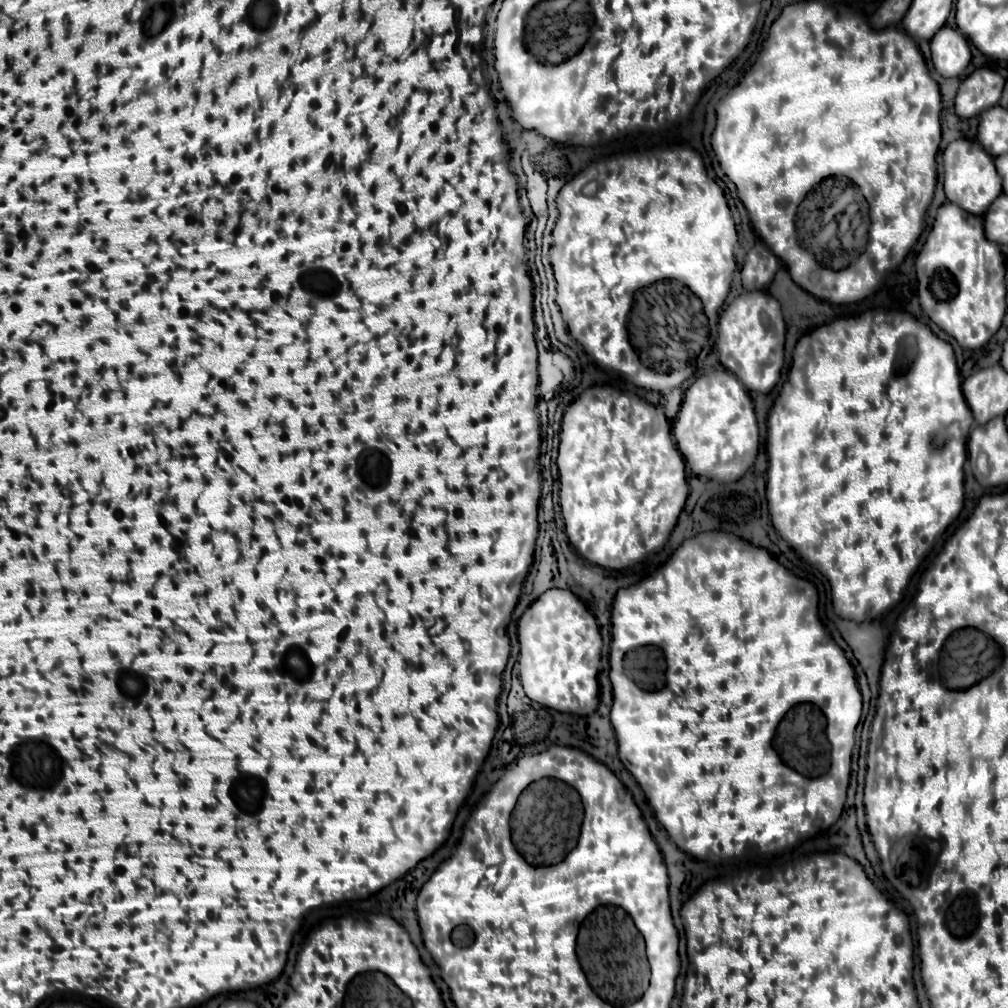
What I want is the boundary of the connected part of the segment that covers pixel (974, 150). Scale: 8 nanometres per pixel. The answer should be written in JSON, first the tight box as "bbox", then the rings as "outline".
{"bbox":[944,139,1002,215],"outline":[[[954,139],[944,155],[944,191],[948,201],[960,205],[968,213],[984,215],[984,209],[1002,193],[1002,179],[994,167],[994,159],[982,149],[982,145],[974,139]]]}

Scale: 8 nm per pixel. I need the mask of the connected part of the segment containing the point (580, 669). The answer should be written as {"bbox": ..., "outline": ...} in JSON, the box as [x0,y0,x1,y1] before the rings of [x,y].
{"bbox":[518,589,602,715],"outline":[[[548,589],[518,621],[520,683],[524,693],[550,709],[590,715],[598,707],[602,637],[594,615],[570,589]]]}

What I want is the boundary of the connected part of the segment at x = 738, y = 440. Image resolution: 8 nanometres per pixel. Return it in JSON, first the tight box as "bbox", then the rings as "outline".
{"bbox":[672,369,758,483],"outline":[[[712,369],[686,389],[672,431],[690,471],[720,483],[740,479],[758,453],[758,425],[752,401],[746,387],[728,369]]]}

